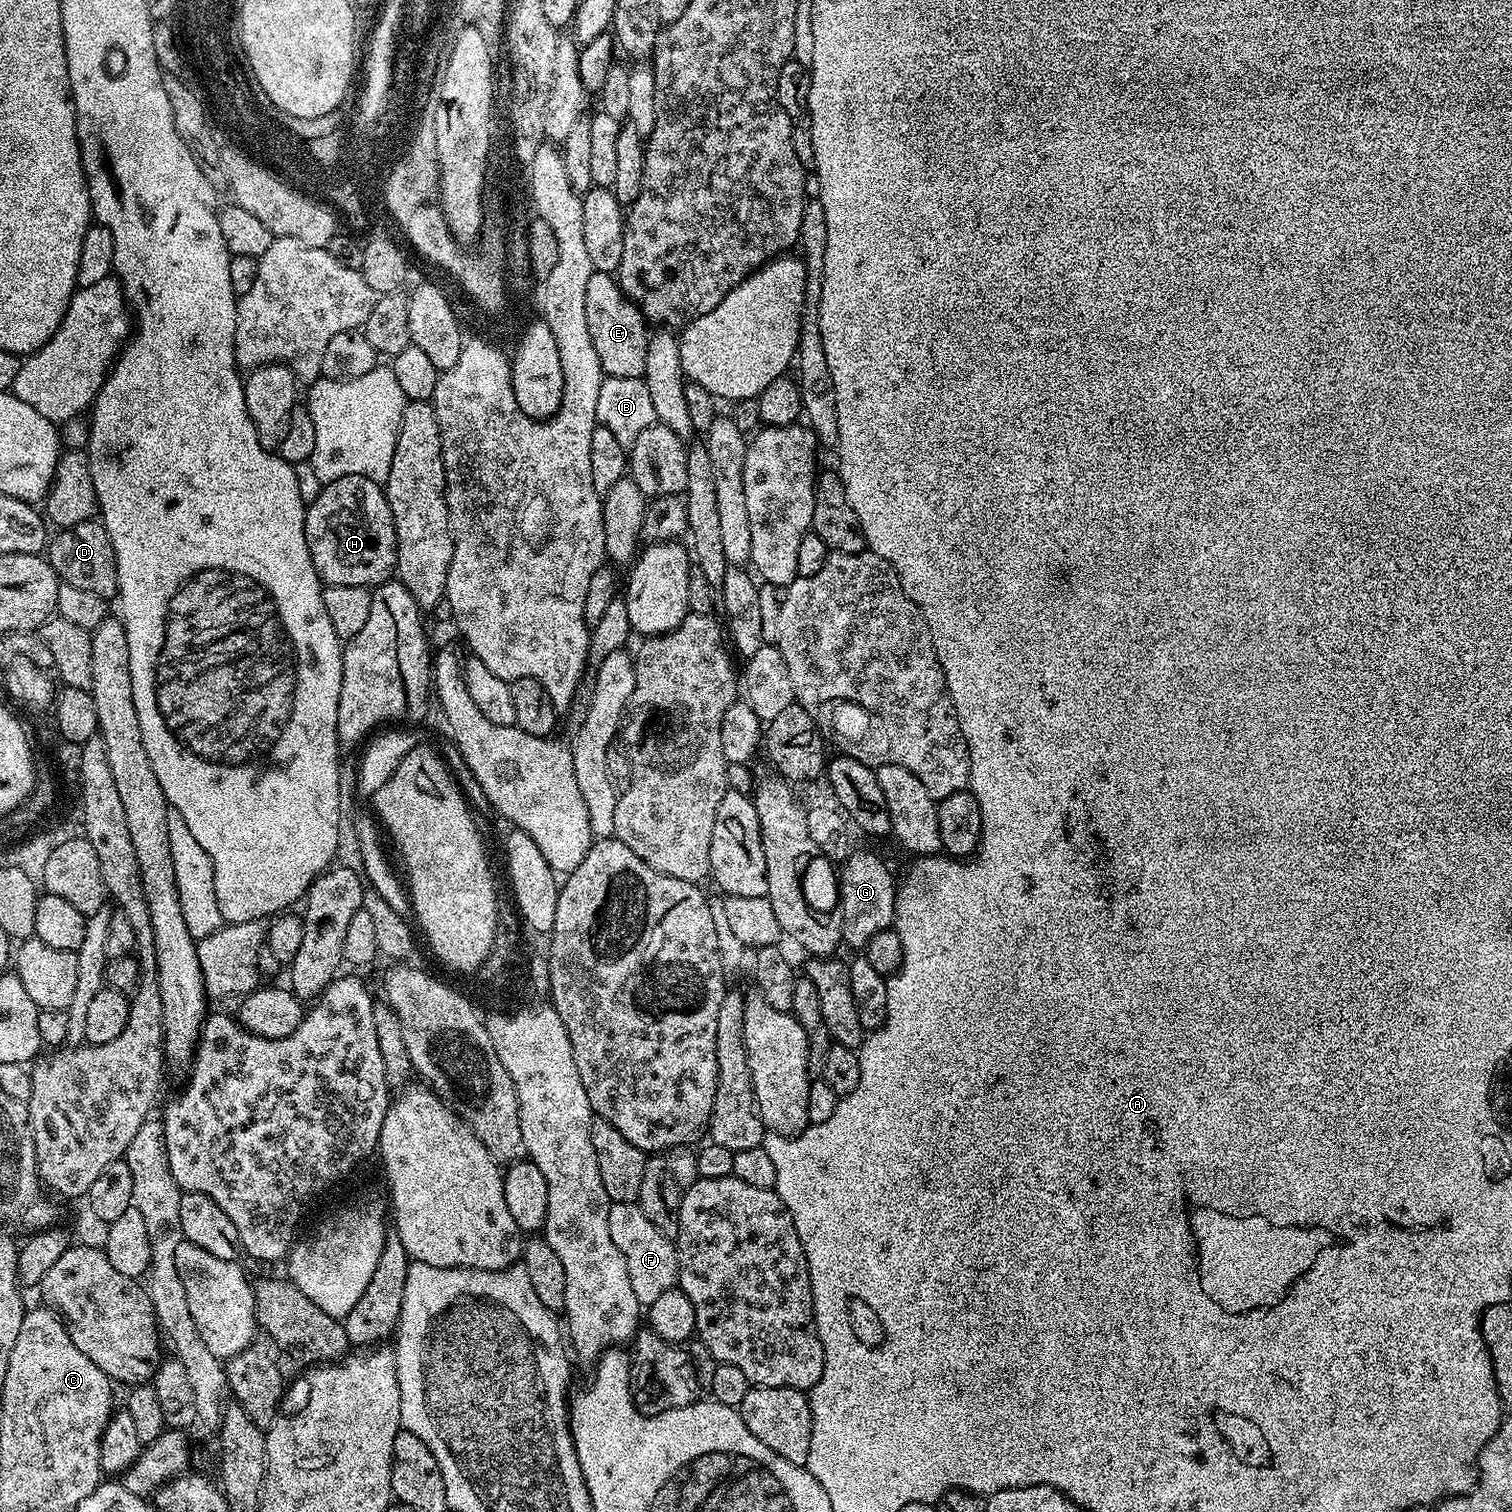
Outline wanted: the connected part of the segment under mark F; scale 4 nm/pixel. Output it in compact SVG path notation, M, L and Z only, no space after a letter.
M639 1203L611 1205L610 1238L614 1238L614 1246L618 1246L618 1250L622 1250L622 1258L626 1258L630 1287L642 1306L653 1304L662 1294L666 1294L666 1290L677 1287L680 1267L673 1237L662 1234L662 1230L658 1230L658 1226L642 1214Z

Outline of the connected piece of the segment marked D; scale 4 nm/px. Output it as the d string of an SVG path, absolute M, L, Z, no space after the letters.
M93 518L78 522L78 526L59 529L47 545L46 559L65 584L91 590L107 601L111 601L120 591L114 546L99 519Z

